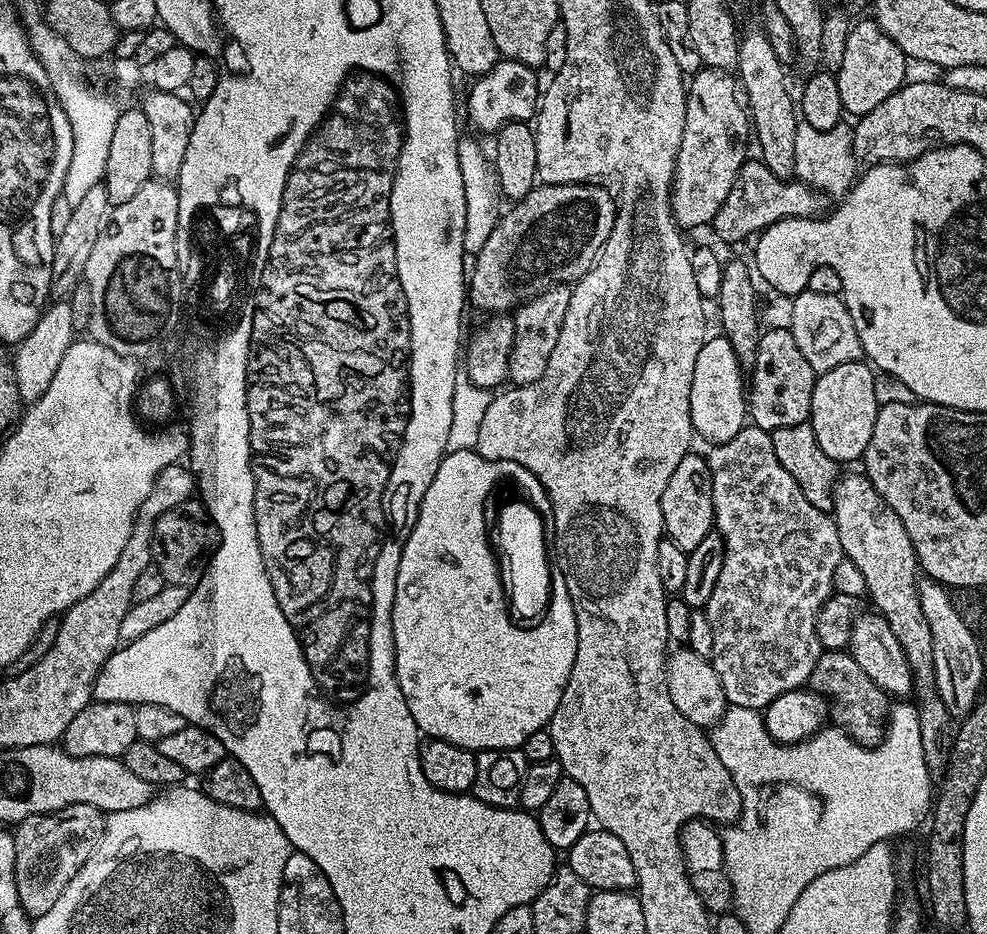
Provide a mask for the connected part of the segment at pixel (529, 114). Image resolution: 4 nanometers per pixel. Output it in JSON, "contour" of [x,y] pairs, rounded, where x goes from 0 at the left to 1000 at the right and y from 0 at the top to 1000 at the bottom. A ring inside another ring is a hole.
{"contour":[[[504,64],[491,81],[481,82],[474,99],[474,124],[486,141],[501,143],[511,133],[522,128],[538,130],[545,119],[549,90],[543,87],[544,78],[524,64]]]}

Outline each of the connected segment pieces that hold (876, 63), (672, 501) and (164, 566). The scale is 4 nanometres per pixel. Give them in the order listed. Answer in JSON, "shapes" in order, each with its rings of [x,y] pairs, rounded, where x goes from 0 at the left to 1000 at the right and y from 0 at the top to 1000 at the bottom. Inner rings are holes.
{"shapes":[[[[887,20],[866,22],[857,41],[857,59],[853,61],[853,71],[846,74],[849,88],[849,101],[853,101],[853,113],[863,126],[881,122],[886,113],[898,109],[911,94],[916,93],[922,72],[916,55],[892,31]]],[[[712,487],[693,488],[691,495],[687,495],[683,507],[679,507],[679,516],[675,516],[675,526],[671,528],[671,559],[673,574],[681,578],[683,585],[691,585],[691,589],[696,592],[707,589],[711,576],[722,570],[725,551],[721,532],[721,509]]],[[[196,533],[176,542],[176,546],[168,546],[168,550],[160,555],[154,577],[154,603],[164,610],[167,625],[194,632],[207,618],[222,582],[223,570],[219,566],[219,560],[206,539]]]]}

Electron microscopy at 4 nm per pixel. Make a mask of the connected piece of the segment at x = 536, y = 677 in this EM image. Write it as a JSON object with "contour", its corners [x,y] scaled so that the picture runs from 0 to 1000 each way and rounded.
{"contour":[[[481,482],[454,484],[451,487],[444,499],[444,507],[440,507],[440,516],[436,516],[436,525],[432,525],[428,533],[424,555],[409,581],[407,597],[403,602],[403,619],[397,650],[401,725],[411,747],[411,756],[415,756],[415,764],[419,764],[419,773],[431,789],[451,792],[460,799],[473,801],[481,806],[490,801],[525,801],[533,794],[533,790],[537,790],[537,786],[552,783],[555,774],[561,769],[561,760],[565,760],[565,752],[569,752],[569,743],[573,739],[578,717],[582,717],[582,700],[586,700],[586,670],[582,662],[580,641],[571,632],[571,621],[563,621],[563,651],[559,651],[559,655],[547,655],[543,664],[523,664],[523,668],[515,664],[515,651],[523,651],[523,660],[531,660],[531,655],[527,655],[527,642],[523,642],[523,638],[531,638],[535,630],[519,630],[519,625],[511,625],[511,621],[503,617],[503,604],[498,604],[498,595],[494,595],[494,582],[490,582],[490,531],[494,531],[494,522],[498,522],[503,514],[519,514],[519,518],[523,518],[523,522],[527,522],[531,531],[539,531],[539,535],[552,535],[555,532],[549,516],[545,516],[545,512],[541,512],[541,507],[533,503],[533,499],[525,499],[525,495],[493,493]]]}

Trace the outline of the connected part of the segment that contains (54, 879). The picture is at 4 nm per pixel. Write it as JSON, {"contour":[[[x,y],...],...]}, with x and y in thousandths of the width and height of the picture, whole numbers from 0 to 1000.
{"contour":[[[76,861],[45,874],[21,878],[14,887],[14,940],[18,961],[29,982],[45,981],[67,953],[71,940],[83,931],[105,893],[106,870]]]}

